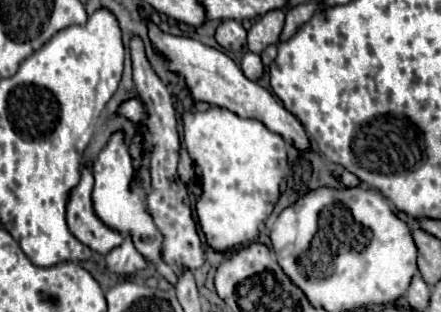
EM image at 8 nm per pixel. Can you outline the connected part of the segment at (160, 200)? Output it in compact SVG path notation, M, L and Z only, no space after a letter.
M139 35L131 37L129 51L131 51L131 61L133 61L133 81L135 81L137 93L141 95L141 99L145 99L145 105L149 107L149 131L151 131L149 139L153 143L151 165L149 165L149 169L151 169L151 189L145 195L147 213L153 217L159 233L163 235L163 245L161 245L163 261L167 265L177 267L177 269L195 271L205 263L205 251L203 251L203 243L201 243L201 237L199 237L199 231L197 231L197 223L193 219L187 187L179 179L179 173L177 173L181 141L179 141L179 133L177 133L175 113L173 113L173 107L171 107L171 101L169 101L167 87L159 81L157 73L153 71L149 59L145 55L143 39Z

